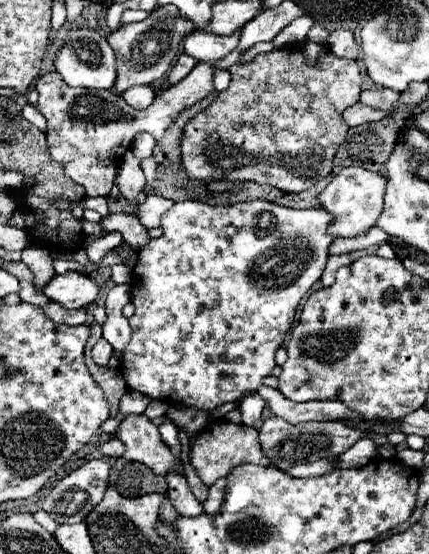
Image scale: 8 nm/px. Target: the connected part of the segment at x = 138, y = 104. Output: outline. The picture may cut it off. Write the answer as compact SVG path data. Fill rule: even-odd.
M135 85L135 87L129 87L125 93L121 93L121 97L133 107L133 109L145 109L151 105L153 97L155 97L155 91L153 87L149 85Z

